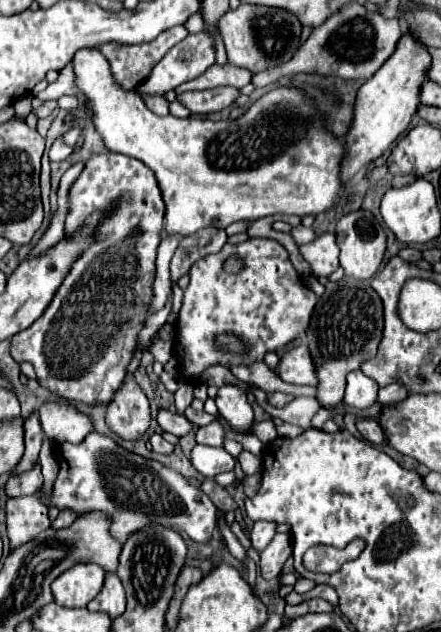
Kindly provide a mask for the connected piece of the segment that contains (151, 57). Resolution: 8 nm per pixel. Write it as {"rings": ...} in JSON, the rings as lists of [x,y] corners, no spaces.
{"rings":[[[172,26],[152,42],[134,46],[120,46],[116,42],[106,42],[96,46],[96,50],[100,50],[102,56],[110,62],[114,82],[124,90],[134,90],[148,78],[148,74],[152,74],[154,66],[164,58],[164,54],[186,36],[188,30],[184,26]]]}

